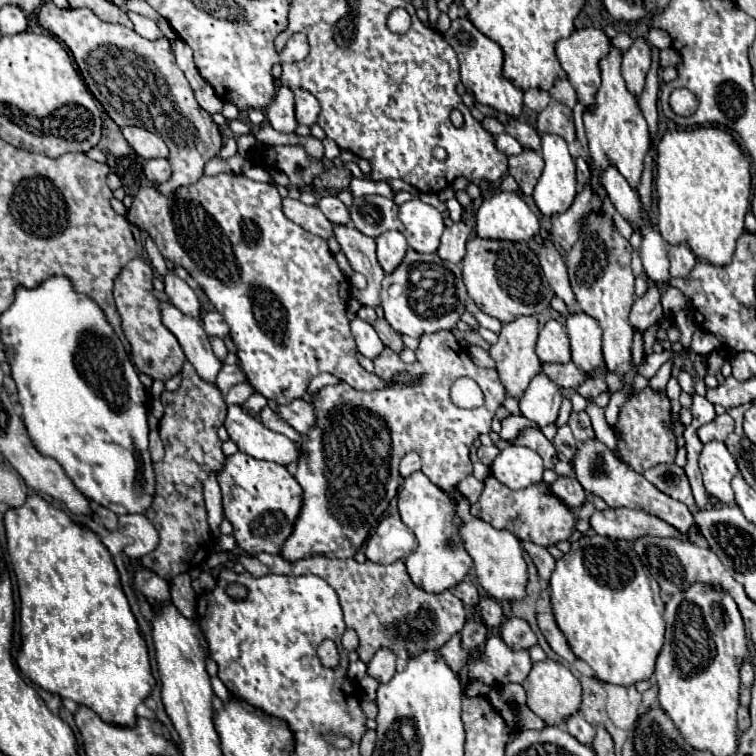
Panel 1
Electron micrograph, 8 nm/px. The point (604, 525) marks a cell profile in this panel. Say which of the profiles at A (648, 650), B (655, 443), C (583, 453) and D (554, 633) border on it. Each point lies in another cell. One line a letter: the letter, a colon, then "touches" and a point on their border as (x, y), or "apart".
A: touches (610, 537)
B: apart
C: touches (654, 516)
D: apart

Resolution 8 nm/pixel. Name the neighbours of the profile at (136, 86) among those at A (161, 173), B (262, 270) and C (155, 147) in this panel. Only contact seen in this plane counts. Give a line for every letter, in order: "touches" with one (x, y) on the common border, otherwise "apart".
A: touches (169, 164)
B: touches (174, 189)
C: touches (151, 130)

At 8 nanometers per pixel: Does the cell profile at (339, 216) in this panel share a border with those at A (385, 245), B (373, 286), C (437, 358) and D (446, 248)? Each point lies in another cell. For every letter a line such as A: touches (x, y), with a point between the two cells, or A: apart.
A: apart
B: touches (343, 224)
C: apart
D: apart

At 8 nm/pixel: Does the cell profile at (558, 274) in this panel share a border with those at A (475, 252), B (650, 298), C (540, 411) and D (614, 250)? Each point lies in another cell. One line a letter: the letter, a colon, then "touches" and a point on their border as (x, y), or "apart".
A: touches (544, 275)
B: apart
C: apart
D: touches (569, 282)

